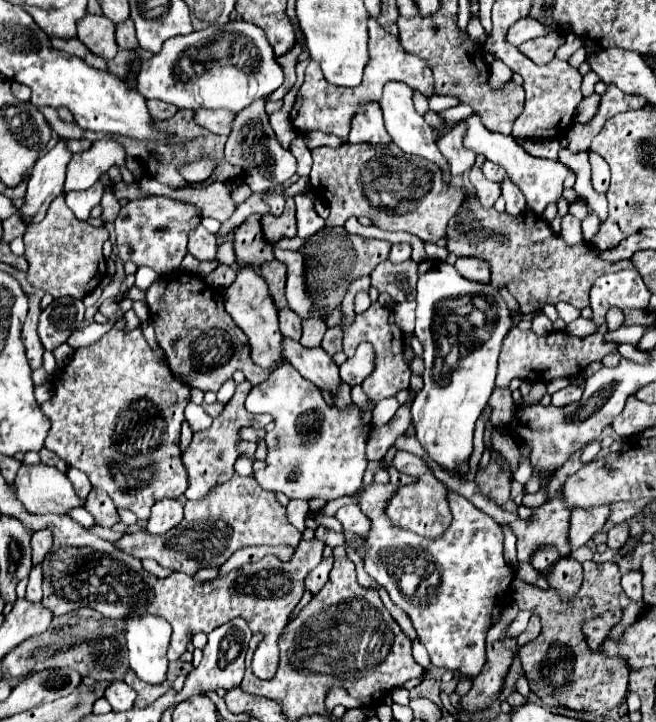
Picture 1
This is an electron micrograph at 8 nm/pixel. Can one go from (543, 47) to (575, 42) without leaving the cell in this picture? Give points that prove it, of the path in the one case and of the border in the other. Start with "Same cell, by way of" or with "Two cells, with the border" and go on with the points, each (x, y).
Two cells, with the border (555, 58), (556, 51), (566, 41), (566, 35)

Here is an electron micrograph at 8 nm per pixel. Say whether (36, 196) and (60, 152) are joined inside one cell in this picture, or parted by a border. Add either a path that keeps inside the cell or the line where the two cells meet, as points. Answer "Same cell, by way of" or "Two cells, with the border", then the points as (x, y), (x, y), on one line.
Same cell, by way of (57, 177)

